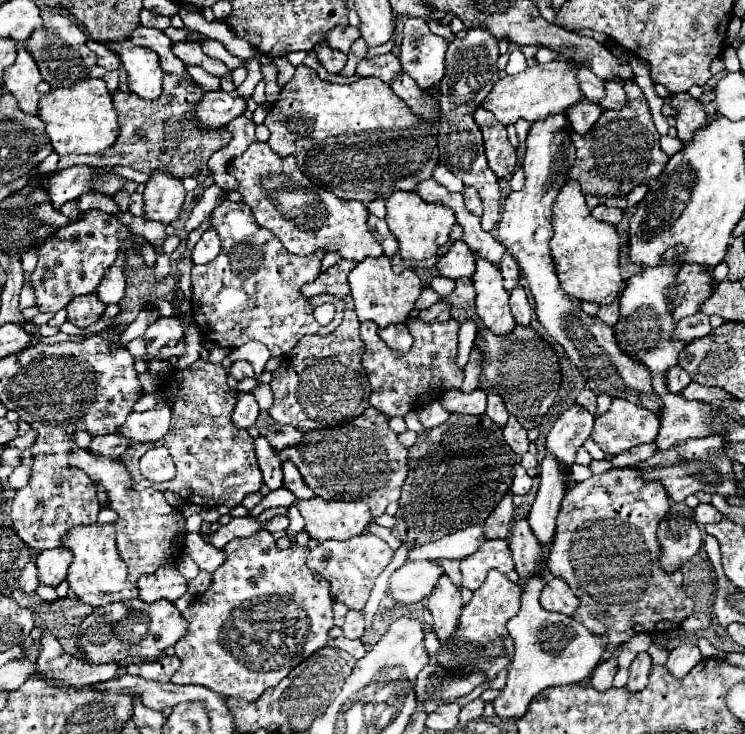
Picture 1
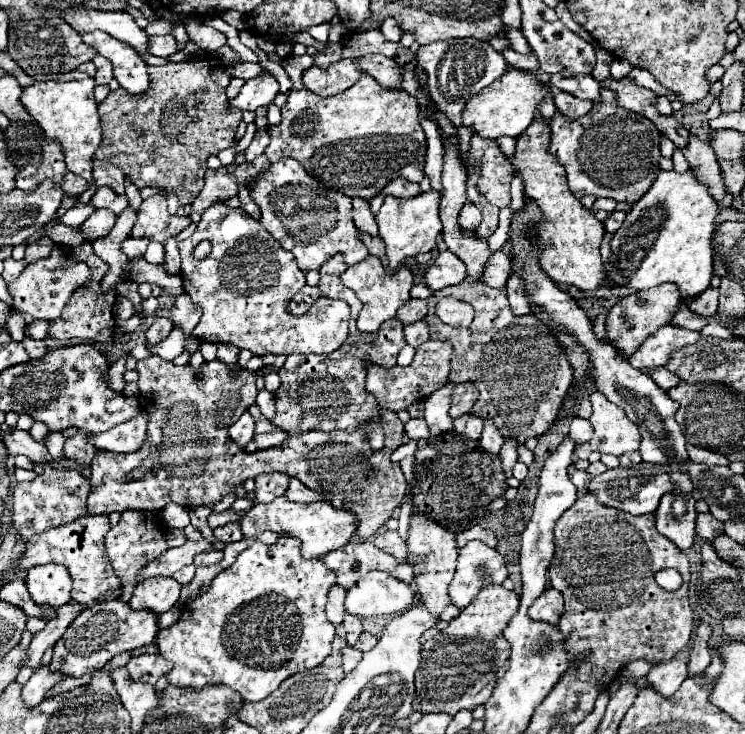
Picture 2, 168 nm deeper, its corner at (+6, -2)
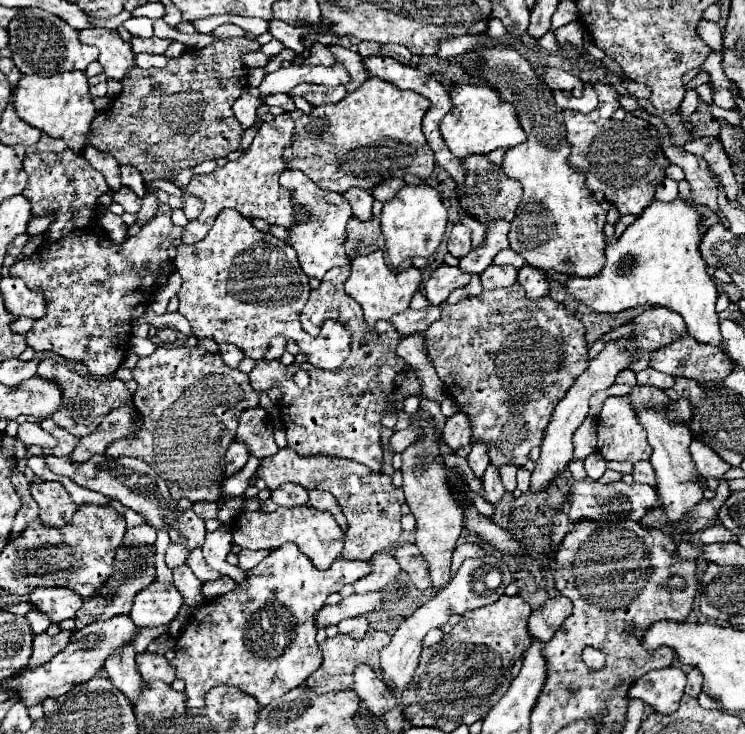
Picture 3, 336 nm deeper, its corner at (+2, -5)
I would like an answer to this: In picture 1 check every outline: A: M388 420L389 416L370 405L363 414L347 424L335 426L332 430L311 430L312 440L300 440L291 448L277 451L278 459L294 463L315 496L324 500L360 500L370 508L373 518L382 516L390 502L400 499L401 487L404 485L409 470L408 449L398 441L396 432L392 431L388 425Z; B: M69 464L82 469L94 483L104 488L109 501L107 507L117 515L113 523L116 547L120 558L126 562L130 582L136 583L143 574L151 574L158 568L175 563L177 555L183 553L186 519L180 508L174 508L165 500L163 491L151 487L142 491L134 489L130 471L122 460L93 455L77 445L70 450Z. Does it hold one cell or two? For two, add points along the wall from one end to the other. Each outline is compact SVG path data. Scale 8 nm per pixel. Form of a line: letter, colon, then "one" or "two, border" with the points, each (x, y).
A: one
B: one

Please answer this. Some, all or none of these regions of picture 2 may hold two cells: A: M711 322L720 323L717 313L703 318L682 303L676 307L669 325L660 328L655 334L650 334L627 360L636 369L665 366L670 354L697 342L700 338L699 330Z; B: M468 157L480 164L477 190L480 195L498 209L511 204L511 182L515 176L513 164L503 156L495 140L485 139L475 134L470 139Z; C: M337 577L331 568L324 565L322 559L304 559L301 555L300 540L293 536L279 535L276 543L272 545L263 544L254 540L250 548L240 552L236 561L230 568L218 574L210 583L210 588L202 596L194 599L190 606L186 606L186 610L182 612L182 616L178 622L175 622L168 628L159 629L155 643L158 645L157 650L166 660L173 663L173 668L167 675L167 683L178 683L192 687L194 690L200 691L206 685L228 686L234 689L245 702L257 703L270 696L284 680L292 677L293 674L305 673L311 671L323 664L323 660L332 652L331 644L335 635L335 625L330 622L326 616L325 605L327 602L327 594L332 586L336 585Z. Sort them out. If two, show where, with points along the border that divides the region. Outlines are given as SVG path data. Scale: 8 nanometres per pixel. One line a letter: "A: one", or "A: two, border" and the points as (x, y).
A: two, border (669, 325), (684, 328), (698, 331)
B: one
C: one

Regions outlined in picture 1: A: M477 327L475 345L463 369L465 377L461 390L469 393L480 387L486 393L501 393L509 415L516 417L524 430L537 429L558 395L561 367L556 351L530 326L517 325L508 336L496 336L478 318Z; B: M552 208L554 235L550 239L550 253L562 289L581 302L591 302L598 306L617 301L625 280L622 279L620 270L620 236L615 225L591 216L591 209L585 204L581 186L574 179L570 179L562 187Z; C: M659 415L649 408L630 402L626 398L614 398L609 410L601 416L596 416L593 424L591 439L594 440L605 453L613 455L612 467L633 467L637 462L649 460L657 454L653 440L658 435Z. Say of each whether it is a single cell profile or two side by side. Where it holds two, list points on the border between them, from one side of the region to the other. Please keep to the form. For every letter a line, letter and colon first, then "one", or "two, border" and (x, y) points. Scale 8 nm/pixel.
A: two, border (475, 344), (482, 354), (479, 386)
B: one
C: two, border (652, 443), (639, 443), (613, 455)

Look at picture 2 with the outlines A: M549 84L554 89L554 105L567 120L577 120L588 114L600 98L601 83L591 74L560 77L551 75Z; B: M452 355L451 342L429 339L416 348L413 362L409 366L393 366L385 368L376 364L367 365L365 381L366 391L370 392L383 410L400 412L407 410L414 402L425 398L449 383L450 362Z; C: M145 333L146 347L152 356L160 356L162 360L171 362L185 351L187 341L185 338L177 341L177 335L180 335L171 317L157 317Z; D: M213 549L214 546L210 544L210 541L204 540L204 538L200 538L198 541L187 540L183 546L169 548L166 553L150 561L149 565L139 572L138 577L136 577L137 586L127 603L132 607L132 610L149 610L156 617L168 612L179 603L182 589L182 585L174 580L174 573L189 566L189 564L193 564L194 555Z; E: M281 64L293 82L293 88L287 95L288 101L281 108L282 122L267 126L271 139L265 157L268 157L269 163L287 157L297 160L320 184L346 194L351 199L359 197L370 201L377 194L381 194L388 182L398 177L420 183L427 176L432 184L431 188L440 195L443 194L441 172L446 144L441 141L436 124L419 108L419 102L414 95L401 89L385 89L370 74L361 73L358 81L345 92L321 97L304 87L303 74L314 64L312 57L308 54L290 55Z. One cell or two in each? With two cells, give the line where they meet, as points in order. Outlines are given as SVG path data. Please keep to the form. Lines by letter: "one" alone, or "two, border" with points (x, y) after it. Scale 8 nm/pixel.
A: two, border (554, 92), (557, 90), (567, 91), (580, 98), (590, 99), (593, 102)
B: one
C: two, border (174, 327), (161, 341), (147, 344)
D: two, border (172, 577), (155, 575), (137, 583)
E: two, border (421, 111), (418, 116), (426, 140), (423, 163), (425, 175)

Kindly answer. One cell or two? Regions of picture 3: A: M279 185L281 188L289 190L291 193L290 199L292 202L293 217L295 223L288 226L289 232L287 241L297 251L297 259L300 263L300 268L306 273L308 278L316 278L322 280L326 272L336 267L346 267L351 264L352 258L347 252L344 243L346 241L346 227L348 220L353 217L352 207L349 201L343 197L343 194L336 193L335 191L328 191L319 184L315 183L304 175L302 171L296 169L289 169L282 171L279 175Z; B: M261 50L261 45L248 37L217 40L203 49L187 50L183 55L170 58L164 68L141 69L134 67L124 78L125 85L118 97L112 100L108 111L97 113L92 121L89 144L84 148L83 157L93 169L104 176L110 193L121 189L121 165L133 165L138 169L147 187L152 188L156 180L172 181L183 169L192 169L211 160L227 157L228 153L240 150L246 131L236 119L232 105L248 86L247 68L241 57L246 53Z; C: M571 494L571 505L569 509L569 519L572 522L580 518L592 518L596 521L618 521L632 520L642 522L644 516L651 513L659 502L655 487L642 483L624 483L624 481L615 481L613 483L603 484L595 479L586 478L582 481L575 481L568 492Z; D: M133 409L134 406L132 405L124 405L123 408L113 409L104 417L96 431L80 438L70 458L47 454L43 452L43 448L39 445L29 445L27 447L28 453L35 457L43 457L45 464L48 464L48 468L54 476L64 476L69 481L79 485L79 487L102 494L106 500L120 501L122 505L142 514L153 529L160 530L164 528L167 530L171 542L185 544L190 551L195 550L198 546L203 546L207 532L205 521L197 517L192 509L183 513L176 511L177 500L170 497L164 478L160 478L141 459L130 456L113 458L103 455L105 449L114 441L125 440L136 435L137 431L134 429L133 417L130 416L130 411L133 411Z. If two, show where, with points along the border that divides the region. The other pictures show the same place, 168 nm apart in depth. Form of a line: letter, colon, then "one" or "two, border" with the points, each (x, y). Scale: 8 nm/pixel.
A: one
B: two, border (89, 144), (107, 152), (120, 166)
C: one
D: two, border (102, 454), (93, 454), (83, 461), (68, 459)

